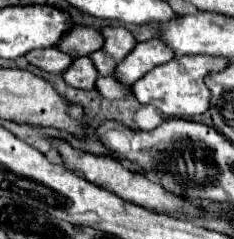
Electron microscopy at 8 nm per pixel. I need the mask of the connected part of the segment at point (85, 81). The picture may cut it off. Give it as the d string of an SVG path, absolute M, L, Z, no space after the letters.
M75 58L73 64L67 68L67 72L63 74L63 80L73 86L73 88L81 88L81 90L93 90L95 88L95 80L97 80L99 72L95 70L91 58Z

